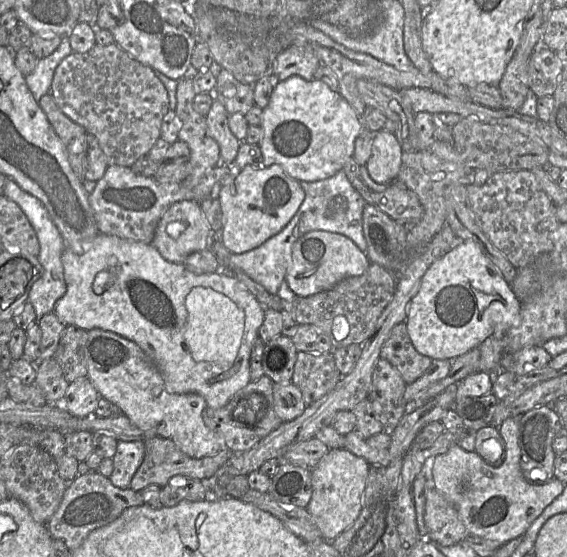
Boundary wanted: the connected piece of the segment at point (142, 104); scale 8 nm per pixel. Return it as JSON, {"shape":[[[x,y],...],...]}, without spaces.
{"shape":[[[115,42],[109,45],[96,43],[85,53],[72,52],[57,66],[50,92],[59,108],[74,122],[94,135],[106,156],[108,165],[132,167],[161,137],[161,125],[170,109],[167,89],[155,71],[133,57]]]}

